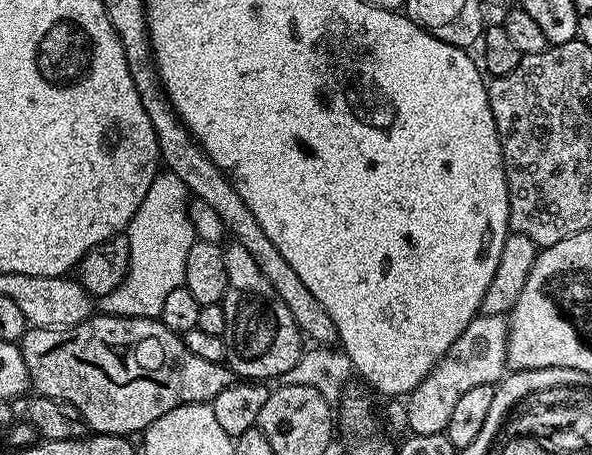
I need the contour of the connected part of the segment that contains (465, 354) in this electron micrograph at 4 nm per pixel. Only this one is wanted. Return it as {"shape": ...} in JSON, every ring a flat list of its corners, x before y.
{"shape":[[475,316,472,322,452,342,448,354,427,376,411,390,405,401,406,428,415,436,424,434,443,434,448,426,448,418,452,418,452,406,468,390,485,384,497,385,507,375,506,343,510,329,506,316]]}

